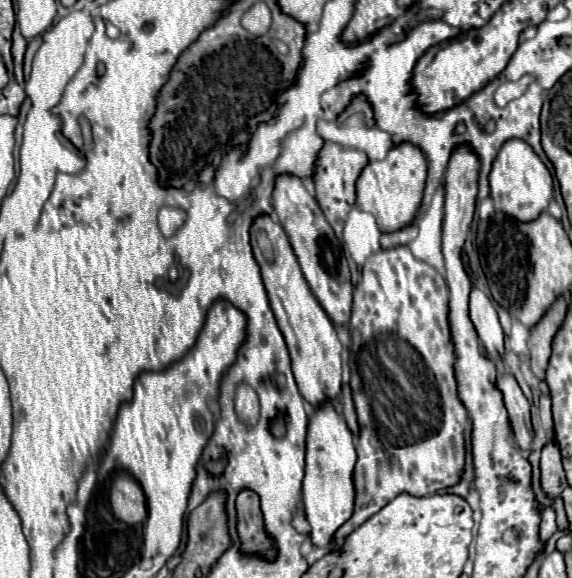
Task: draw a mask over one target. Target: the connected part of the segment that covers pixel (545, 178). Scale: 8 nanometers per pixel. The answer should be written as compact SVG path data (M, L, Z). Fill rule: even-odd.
M509 139L497 153L489 173L491 199L497 211L503 211L519 221L535 221L551 203L553 177L533 147L521 139Z

